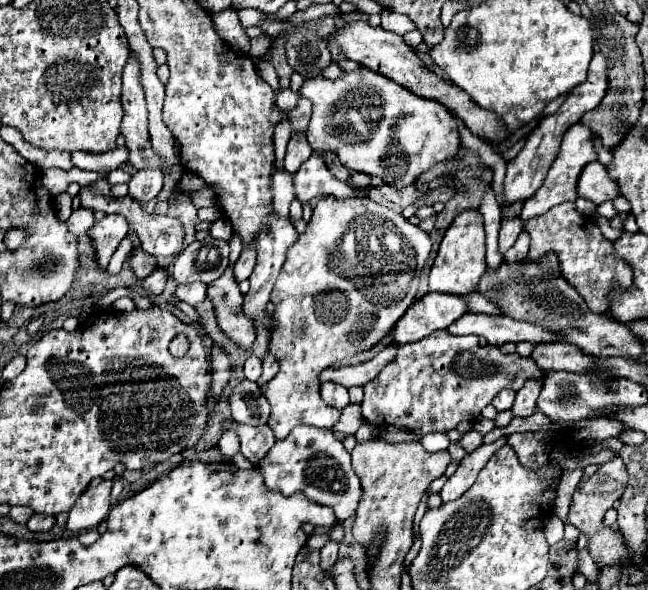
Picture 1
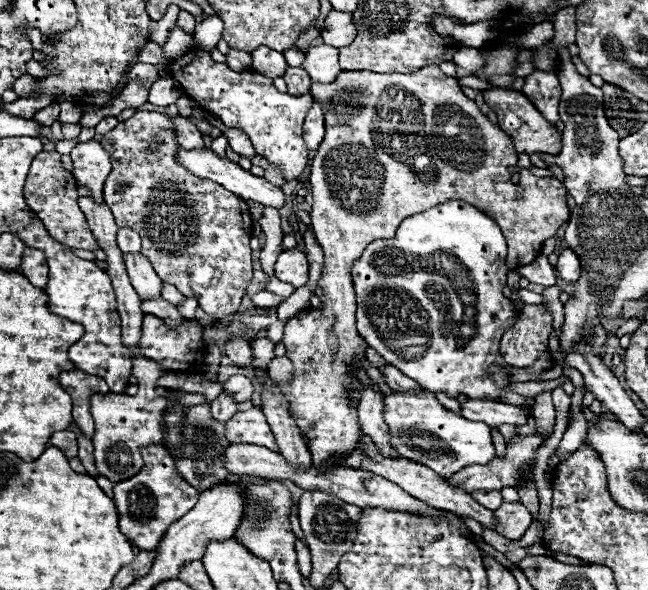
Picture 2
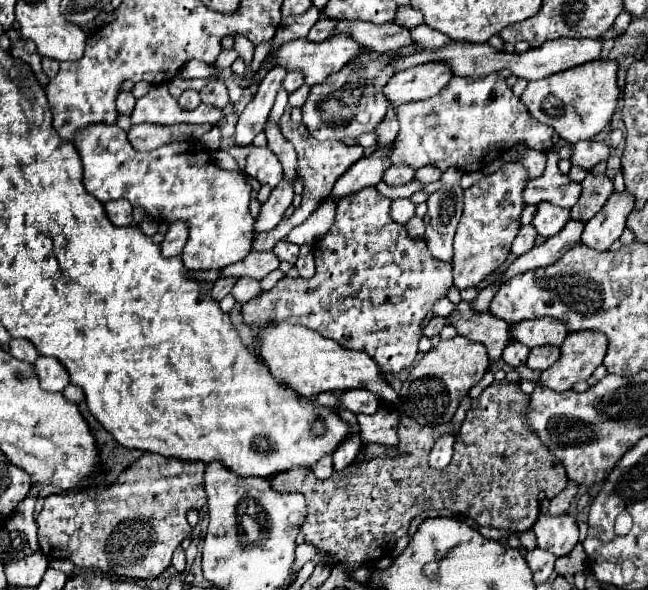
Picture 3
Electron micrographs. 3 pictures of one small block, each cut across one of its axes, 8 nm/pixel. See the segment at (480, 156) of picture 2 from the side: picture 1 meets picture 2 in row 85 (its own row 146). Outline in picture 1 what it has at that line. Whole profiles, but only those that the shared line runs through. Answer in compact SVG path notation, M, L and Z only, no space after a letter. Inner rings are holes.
M372 70L348 72L340 80L304 80L298 92L312 102L312 116L306 130L310 146L314 150L334 150L348 170L378 176L394 188L408 186L436 162L452 158L460 146L456 122L446 106L410 94L404 86ZM360 132L364 132L364 138L360 138Z

